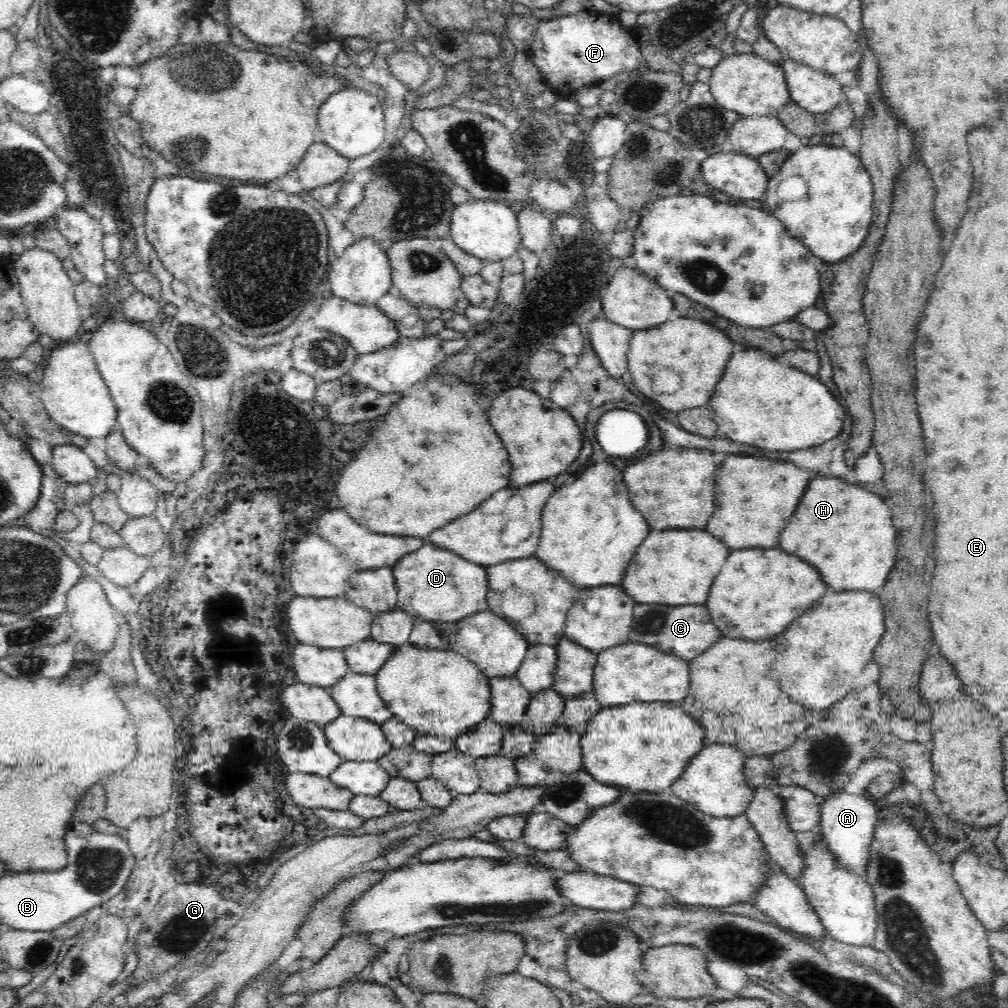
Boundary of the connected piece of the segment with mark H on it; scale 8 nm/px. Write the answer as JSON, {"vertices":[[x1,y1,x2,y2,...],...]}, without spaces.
{"vertices":[[833,475,818,476,810,480,796,514,782,530,780,548,816,566,824,582,836,592,878,590,885,586,897,560,895,525,890,508,878,493]]}

